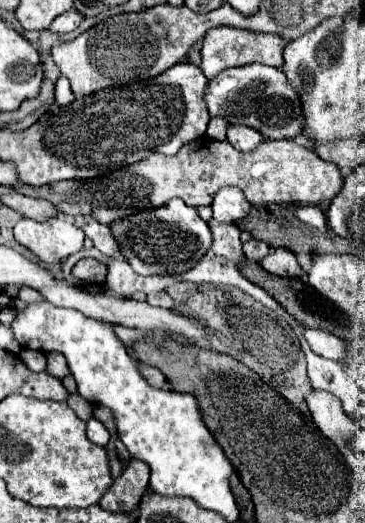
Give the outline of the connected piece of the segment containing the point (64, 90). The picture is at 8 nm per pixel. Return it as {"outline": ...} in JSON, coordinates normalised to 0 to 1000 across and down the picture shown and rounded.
{"outline":[[[164,145],[164,149],[153,153],[153,195],[159,195],[164,203],[181,203],[181,199],[192,199],[197,191],[203,191],[203,180],[197,180],[192,157],[181,157],[181,149]]]}

